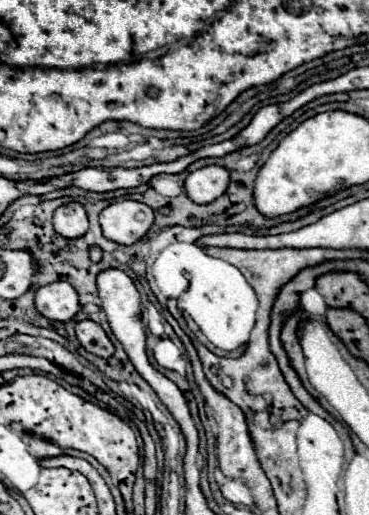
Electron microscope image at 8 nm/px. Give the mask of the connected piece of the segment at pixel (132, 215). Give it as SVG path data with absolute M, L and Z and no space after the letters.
M135 200L113 202L99 214L99 224L107 240L129 246L147 234L153 224L153 210Z

